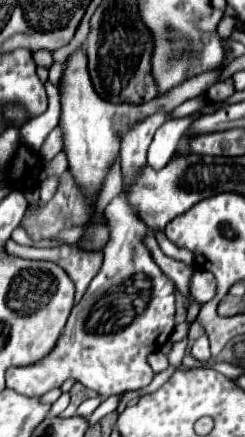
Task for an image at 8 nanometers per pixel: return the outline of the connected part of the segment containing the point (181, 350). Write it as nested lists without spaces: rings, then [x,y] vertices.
[[[187,335],[181,341],[173,343],[172,349],[168,355],[168,361],[170,365],[174,367],[181,366],[181,362],[185,355],[185,350],[187,348],[187,343]]]

